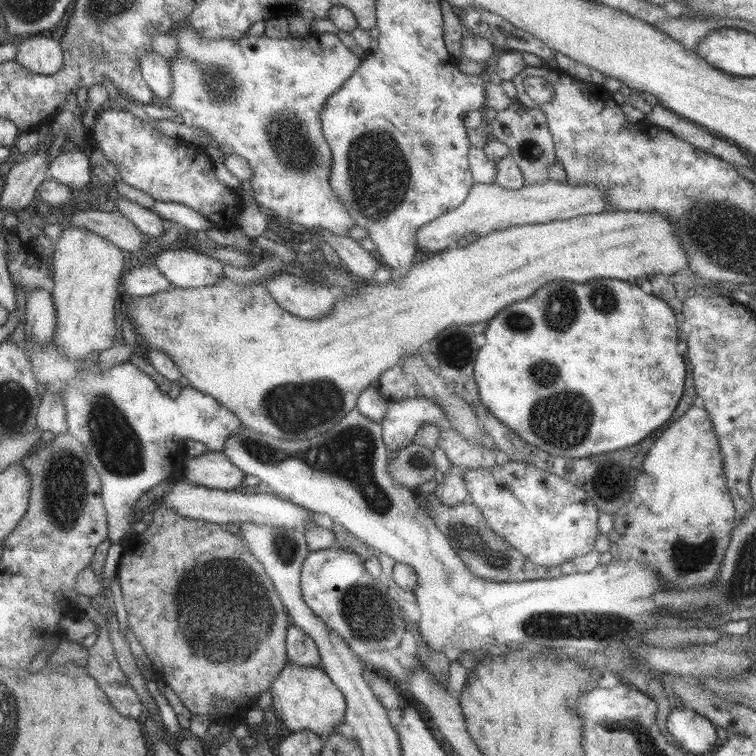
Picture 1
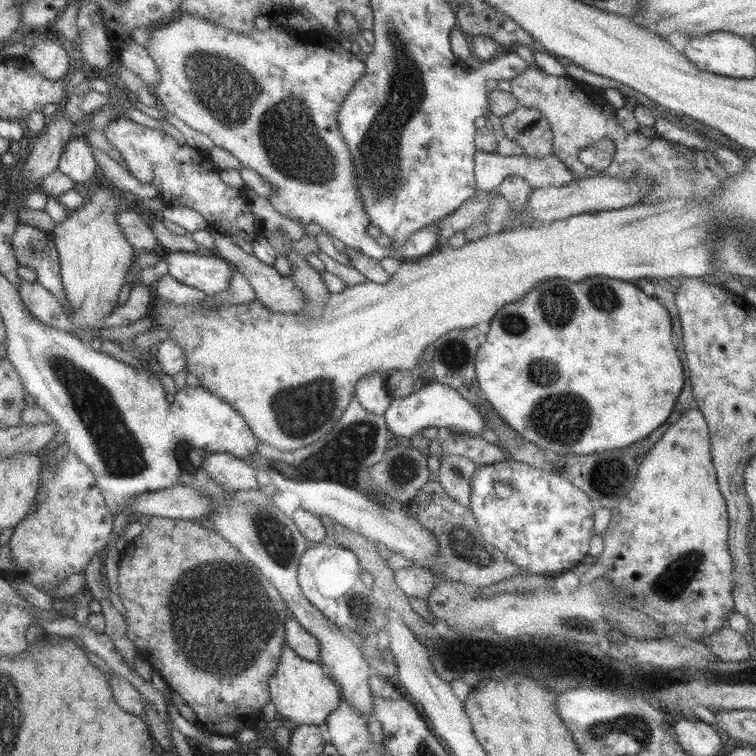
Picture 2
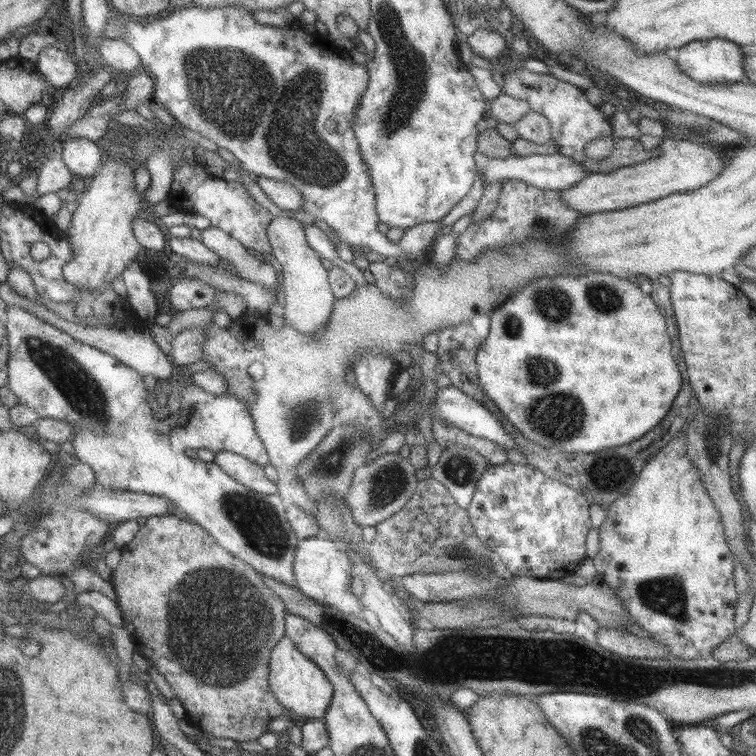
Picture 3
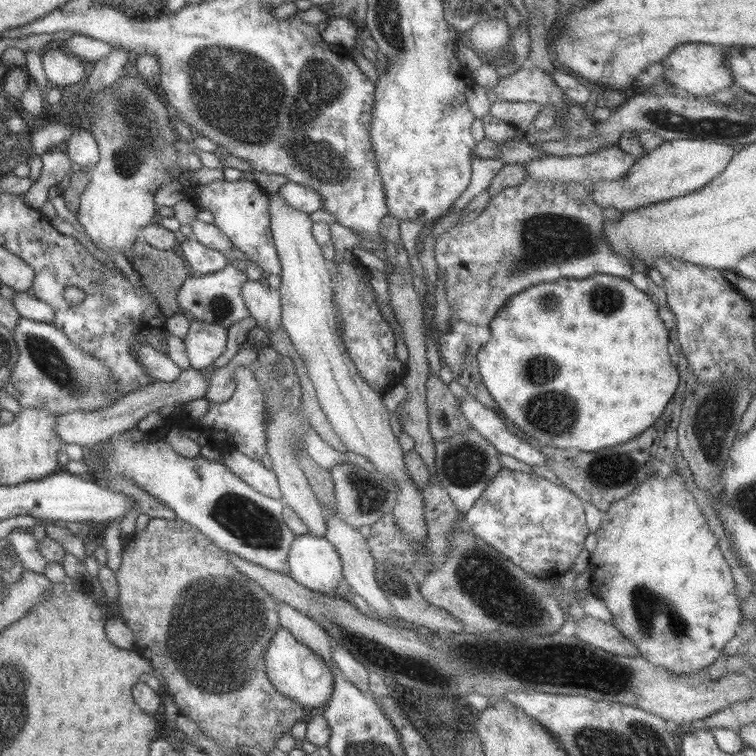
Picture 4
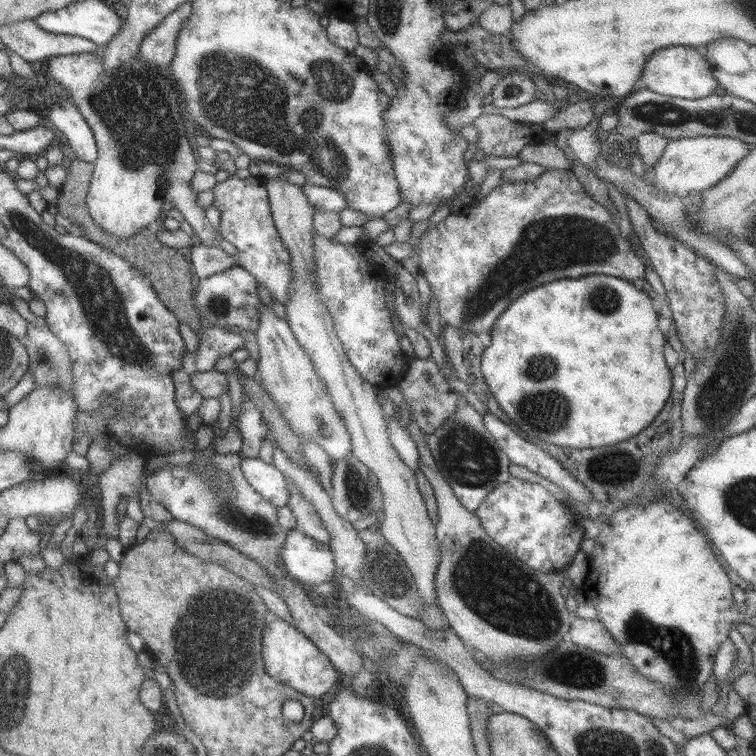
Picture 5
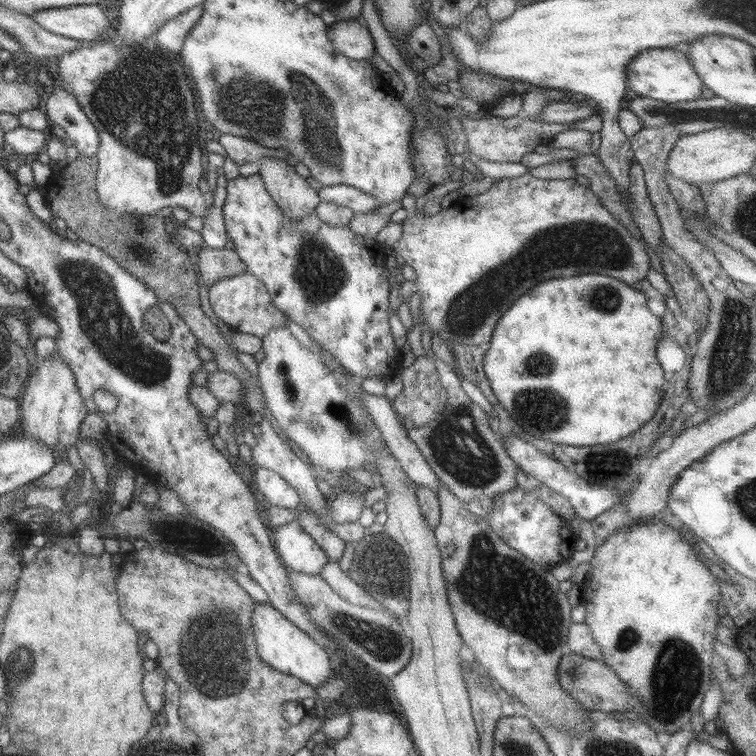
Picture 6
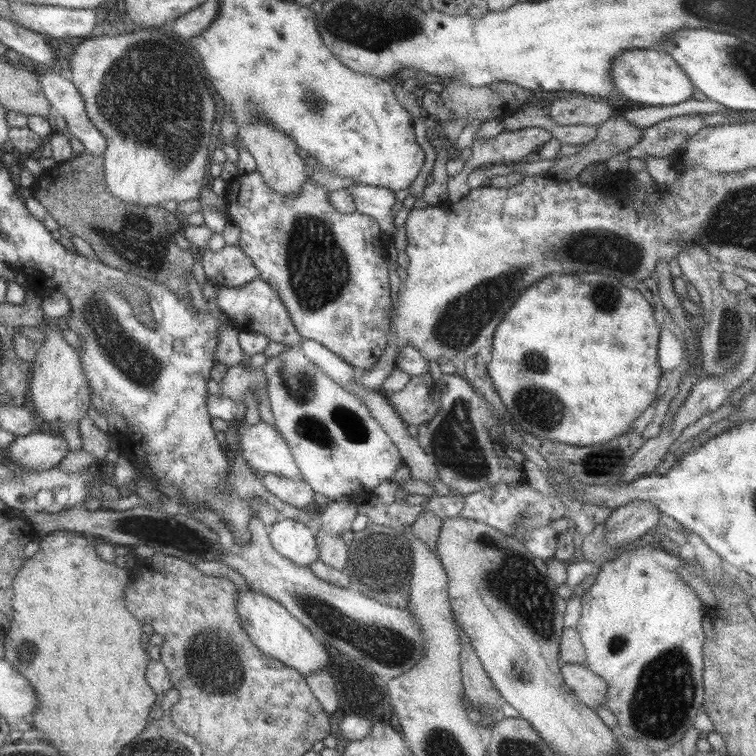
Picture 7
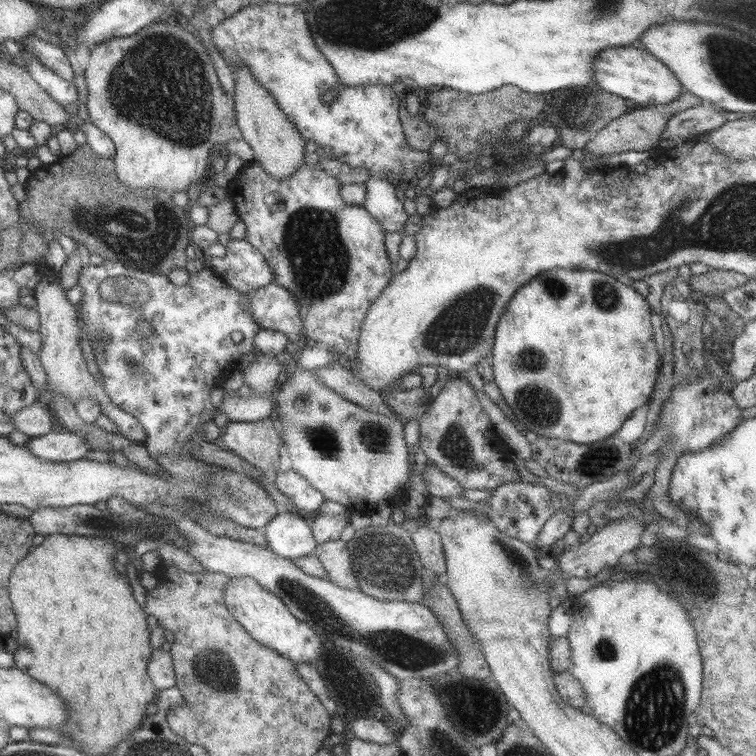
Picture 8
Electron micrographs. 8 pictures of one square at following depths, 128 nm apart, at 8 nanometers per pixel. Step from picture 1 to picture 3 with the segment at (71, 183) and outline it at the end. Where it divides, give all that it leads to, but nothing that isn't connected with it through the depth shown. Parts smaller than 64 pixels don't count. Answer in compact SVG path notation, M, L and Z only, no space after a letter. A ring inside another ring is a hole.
M83 138L64 139L58 148L67 169L81 179L97 174L105 158L102 148Z

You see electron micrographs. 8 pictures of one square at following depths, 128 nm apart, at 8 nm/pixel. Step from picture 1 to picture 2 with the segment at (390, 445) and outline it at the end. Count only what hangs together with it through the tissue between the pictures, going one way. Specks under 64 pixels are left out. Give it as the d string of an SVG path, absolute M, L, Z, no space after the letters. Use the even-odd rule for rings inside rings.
M433 381L428 385L417 386L412 394L405 397L395 397L389 403L383 414L385 426L390 433L390 440L411 438L419 434L422 428L457 428L461 432L478 435L484 428L485 421L476 411L476 408L461 397L457 390L449 388L445 384Z

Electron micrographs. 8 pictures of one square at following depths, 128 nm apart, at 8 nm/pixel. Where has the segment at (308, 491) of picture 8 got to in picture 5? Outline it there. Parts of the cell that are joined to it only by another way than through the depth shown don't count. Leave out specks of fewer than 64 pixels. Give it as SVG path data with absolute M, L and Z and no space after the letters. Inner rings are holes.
M243 457L239 468L247 484L266 501L276 507L286 504L288 494L284 474L271 463L265 463L258 458Z

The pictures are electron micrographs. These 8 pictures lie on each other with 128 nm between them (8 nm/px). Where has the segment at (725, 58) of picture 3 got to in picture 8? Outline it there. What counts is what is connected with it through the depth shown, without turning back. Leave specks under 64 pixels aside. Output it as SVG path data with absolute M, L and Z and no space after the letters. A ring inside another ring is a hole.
M639 45L612 46L598 52L592 62L592 71L599 89L646 107L669 104L684 89L677 77L658 58Z

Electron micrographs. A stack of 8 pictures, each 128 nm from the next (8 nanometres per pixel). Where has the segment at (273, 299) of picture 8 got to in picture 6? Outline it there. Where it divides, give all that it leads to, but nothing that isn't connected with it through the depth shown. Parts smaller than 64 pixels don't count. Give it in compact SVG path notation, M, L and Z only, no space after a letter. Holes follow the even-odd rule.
M247 272L227 277L207 286L207 298L213 314L237 332L261 338L271 327L285 327L285 317L272 305L266 288Z

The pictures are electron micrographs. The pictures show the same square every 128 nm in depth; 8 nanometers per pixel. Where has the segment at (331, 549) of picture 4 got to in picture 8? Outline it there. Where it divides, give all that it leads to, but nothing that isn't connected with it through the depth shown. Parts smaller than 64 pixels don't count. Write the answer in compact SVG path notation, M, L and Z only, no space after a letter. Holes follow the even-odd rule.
M287 510L279 511L263 528L268 547L283 558L299 558L314 552L310 522Z

